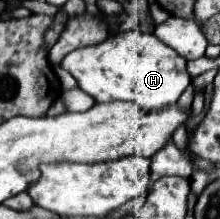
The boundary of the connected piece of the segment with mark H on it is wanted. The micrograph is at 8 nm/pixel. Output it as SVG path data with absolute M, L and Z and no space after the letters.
M143 31L117 33L99 45L77 49L63 59L61 67L77 79L77 85L91 95L95 103L131 101L143 111L157 111L175 105L191 83L187 61L171 47L163 45L153 33Z

